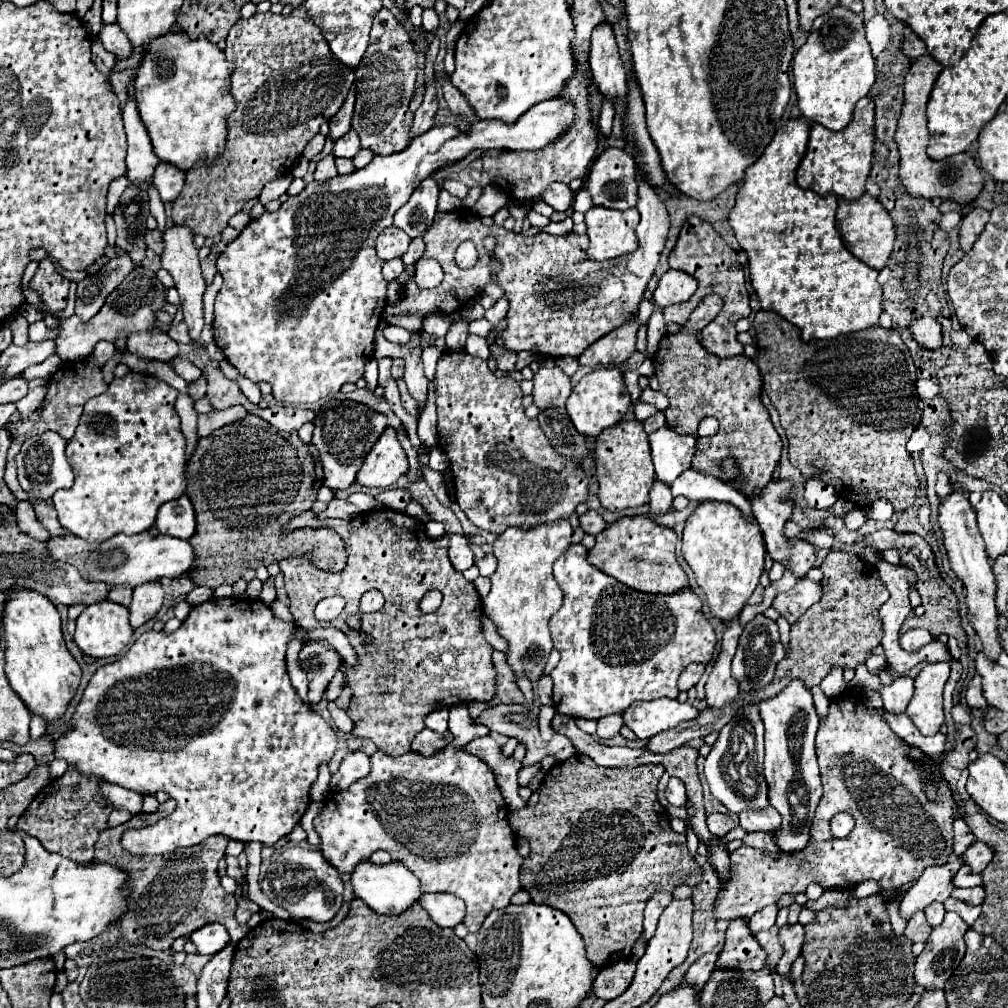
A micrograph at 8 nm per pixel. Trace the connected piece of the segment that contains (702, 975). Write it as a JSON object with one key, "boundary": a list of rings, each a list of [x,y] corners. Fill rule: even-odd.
{"boundary":[[[704,954],[698,962],[694,962],[690,966],[690,970],[686,972],[684,980],[690,982],[690,984],[694,984],[696,990],[700,990],[708,982],[708,978],[710,978],[710,974],[714,970],[716,960],[718,960],[718,954]]]}

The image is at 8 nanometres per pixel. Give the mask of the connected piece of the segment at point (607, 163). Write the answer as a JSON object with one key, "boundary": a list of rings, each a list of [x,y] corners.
{"boundary":[[[620,148],[604,150],[592,164],[586,188],[596,206],[628,210],[638,202],[634,158]]]}

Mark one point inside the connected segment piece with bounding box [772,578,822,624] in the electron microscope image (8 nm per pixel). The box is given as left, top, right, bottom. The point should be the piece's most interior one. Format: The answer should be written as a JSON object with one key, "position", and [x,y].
{"position":[792,604]}

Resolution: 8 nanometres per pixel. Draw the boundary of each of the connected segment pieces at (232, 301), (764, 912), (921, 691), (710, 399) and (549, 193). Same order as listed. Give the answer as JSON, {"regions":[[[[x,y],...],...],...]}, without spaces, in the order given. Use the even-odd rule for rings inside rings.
{"regions":[[[[550,98],[550,100],[544,100],[544,102],[536,104],[528,112],[524,112],[520,116],[520,120],[516,120],[512,124],[504,124],[502,120],[476,120],[476,122],[470,124],[468,130],[460,130],[460,128],[450,126],[450,124],[434,126],[428,132],[416,136],[414,142],[404,152],[398,152],[398,154],[392,154],[392,156],[374,156],[372,162],[368,166],[364,166],[362,170],[354,170],[352,174],[346,174],[346,176],[336,176],[336,178],[326,180],[322,184],[312,180],[310,184],[306,184],[306,188],[298,196],[290,196],[286,202],[282,202],[282,206],[276,212],[264,212],[260,218],[254,218],[240,232],[240,236],[234,242],[230,242],[226,246],[226,250],[218,256],[218,272],[224,280],[224,284],[222,284],[222,288],[216,296],[216,302],[214,302],[214,314],[216,314],[216,318],[214,318],[214,340],[216,340],[218,348],[222,348],[226,360],[244,378],[252,380],[254,384],[268,382],[272,386],[274,398],[278,402],[286,402],[286,404],[314,404],[320,398],[336,394],[342,388],[342,384],[358,382],[364,376],[366,362],[374,358],[374,332],[376,332],[376,328],[380,324],[380,318],[382,318],[382,312],[386,308],[386,286],[388,286],[388,282],[382,278],[384,262],[376,260],[374,242],[376,242],[376,236],[384,228],[392,226],[392,218],[394,218],[396,210],[402,208],[404,202],[408,202],[408,198],[416,190],[416,186],[422,180],[426,180],[428,176],[432,176],[432,172],[464,160],[472,150],[492,150],[492,148],[498,148],[498,150],[540,150],[540,148],[544,148],[548,142],[556,140],[556,136],[564,134],[566,124],[572,122],[572,114],[574,114],[574,106],[570,102]]],[[[770,904],[768,908],[762,908],[760,912],[756,912],[756,916],[752,916],[752,918],[748,920],[748,928],[752,930],[752,934],[756,934],[756,932],[760,932],[760,930],[772,928],[774,922],[776,922],[778,910],[780,910],[778,904]]],[[[940,662],[926,664],[914,680],[914,696],[906,708],[906,714],[924,736],[934,736],[944,724],[942,692],[948,676],[950,666]]],[[[708,294],[698,308],[690,314],[688,322],[682,326],[680,332],[676,334],[666,334],[660,340],[660,346],[656,350],[656,354],[652,356],[654,360],[654,370],[656,370],[656,378],[658,378],[658,390],[662,394],[666,394],[670,398],[670,406],[664,412],[666,414],[666,422],[668,426],[674,428],[674,432],[678,434],[692,434],[698,430],[698,422],[706,416],[714,416],[718,420],[718,432],[714,436],[708,438],[698,438],[698,452],[696,458],[692,462],[692,468],[706,474],[706,476],[720,476],[720,460],[732,456],[738,462],[740,468],[740,490],[744,494],[752,494],[754,490],[762,490],[770,480],[772,474],[776,470],[776,464],[780,460],[780,452],[782,452],[782,442],[780,436],[770,420],[768,410],[764,408],[762,400],[760,400],[760,390],[762,390],[762,374],[758,370],[758,366],[748,358],[748,356],[734,356],[734,358],[716,358],[716,356],[708,356],[708,352],[704,352],[702,344],[696,340],[696,334],[700,332],[700,328],[704,328],[704,324],[710,324],[718,312],[722,310],[724,300],[718,294]]],[[[554,182],[540,194],[540,200],[546,202],[548,206],[552,206],[556,212],[566,212],[574,200],[574,194],[570,192],[568,184]]]]}

